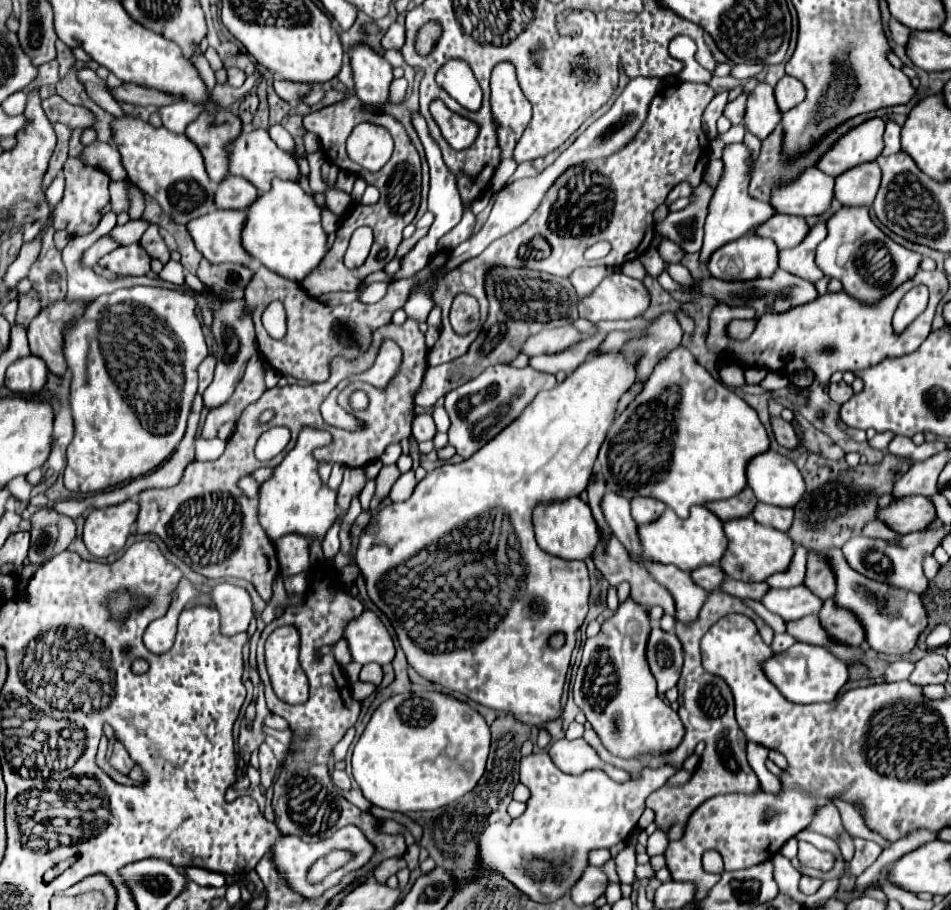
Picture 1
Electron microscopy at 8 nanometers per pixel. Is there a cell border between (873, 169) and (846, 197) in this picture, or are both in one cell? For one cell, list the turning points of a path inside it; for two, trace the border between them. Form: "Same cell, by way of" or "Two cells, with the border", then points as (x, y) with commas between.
Same cell, by way of (857, 179)

